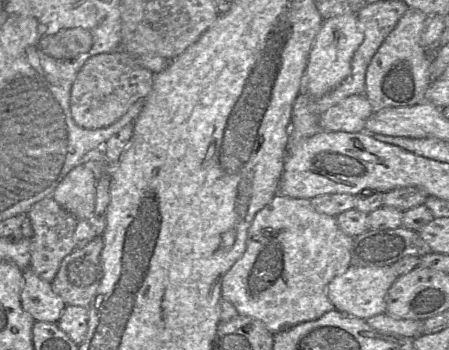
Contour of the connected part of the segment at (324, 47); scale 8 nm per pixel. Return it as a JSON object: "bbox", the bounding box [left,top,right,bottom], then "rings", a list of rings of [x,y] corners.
{"bbox":[303,14,363,99],"rings":[[[356,14],[324,20],[309,53],[303,80],[303,94],[319,99],[340,85],[350,75],[353,55],[363,39],[363,29]]]}

